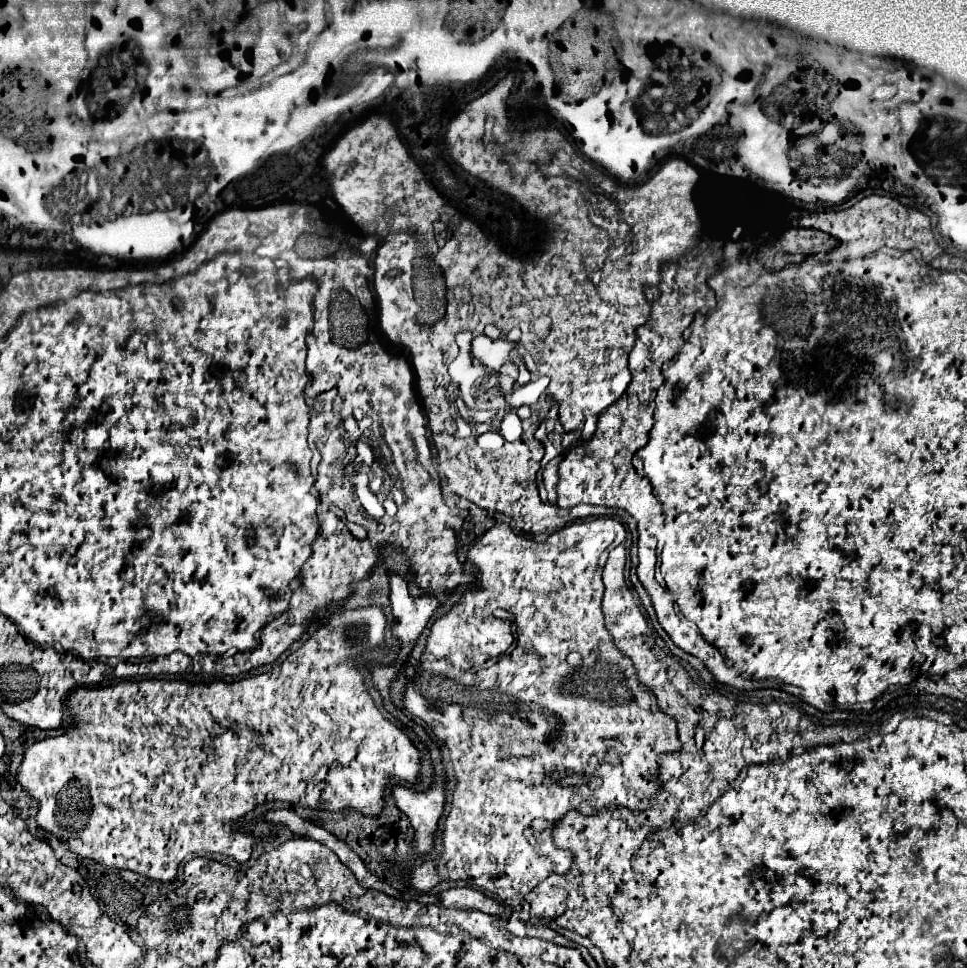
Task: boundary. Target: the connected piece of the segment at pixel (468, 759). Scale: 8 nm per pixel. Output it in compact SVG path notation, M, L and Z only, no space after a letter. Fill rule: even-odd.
M591 519L591 521L583 521L583 523L573 523L573 525L557 531L557 533L553 533L545 543L535 543L531 539L519 537L519 535L515 535L511 531L511 527L507 523L501 523L501 525L493 527L493 529L489 529L471 547L469 561L471 561L471 565L477 571L479 587L467 590L463 594L460 603L454 604L453 609L433 623L431 635L427 638L425 661L421 663L419 673L417 673L417 677L429 677L429 675L433 677L433 675L441 673L445 677L451 677L451 681L411 681L407 685L407 691L405 691L405 707L413 715L421 717L435 731L437 739L441 739L449 747L451 763L455 763L455 771L457 771L457 777L459 777L459 783L457 783L457 789L455 789L455 795L453 795L453 807L451 807L451 813L449 813L447 823L445 823L445 833L443 833L444 851L441 859L437 859L437 861L425 861L425 863L415 865L412 871L405 875L408 878L407 881L409 884L417 890L428 893L431 889L435 889L439 883L443 883L443 881L459 881L460 886L467 886L479 891L489 891L489 893L497 895L499 901L503 901L505 905L509 905L513 911L521 911L523 909L523 897L533 887L537 887L543 879L547 879L553 873L567 873L571 869L573 855L569 851L557 849L553 845L553 841L549 841L549 829L553 827L553 823L557 821L557 817L561 817L561 815L567 813L567 807L588 816L591 813L595 813L597 809L603 809L603 807L611 805L611 803L625 805L629 809L645 809L645 807L649 807L651 797L659 791L659 783L657 783L657 755L661 755L661 753L675 753L675 749L681 747L679 739L677 739L677 731L675 731L675 721L671 717L667 717L665 713L661 713L655 695L651 691L647 691L639 683L631 659L623 657L623 653L611 641L611 635L605 629L603 611L601 611L601 599L603 599L601 573L603 573L603 567L607 563L607 549L613 549L613 547L617 547L623 541L625 541L625 527L619 521L615 521L615 519ZM497 608L507 609L507 611L511 611L517 617L515 619L515 623L517 623L517 647L513 649L513 653L509 657L503 657L503 655L507 653L507 649L513 643L511 623L493 615L493 611ZM571 653L579 653L581 655L581 663L575 665L575 667L569 665L569 661L567 661L567 655L571 655ZM495 659L499 659L499 663L495 663L497 681L471 681L473 677L479 677L477 671L481 667L491 665L489 661L495 661ZM627 681L629 681L629 685L633 685L631 693L613 693L613 689L629 689ZM641 691L647 691L649 697L651 697L651 701L653 701L649 709L643 709L643 707L639 707L635 703L637 693L641 693ZM545 737L549 737L549 743L553 747L547 745ZM615 757L617 759L621 757L621 765L611 765L611 759L615 759ZM572 775L584 776L587 778L587 782L578 785L564 785L564 779ZM525 835L533 835L533 843L529 843L529 839Z

